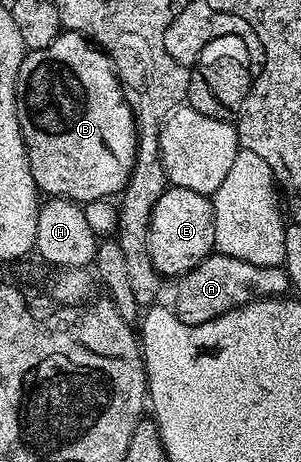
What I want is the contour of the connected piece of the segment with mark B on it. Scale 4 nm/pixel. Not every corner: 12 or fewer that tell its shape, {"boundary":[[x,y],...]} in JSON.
{"boundary":[[82,34],[27,51],[18,128],[41,195],[123,191],[136,116]]}

